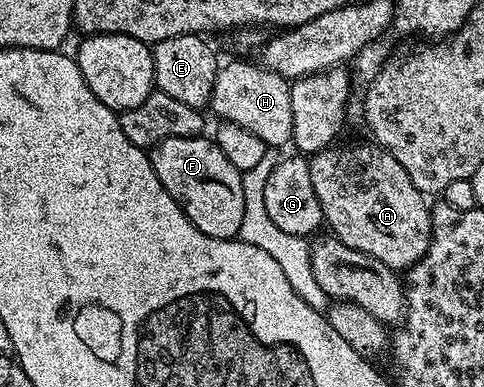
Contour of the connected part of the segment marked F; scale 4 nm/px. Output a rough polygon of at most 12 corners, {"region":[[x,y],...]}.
{"region":[[205,135],[148,152],[156,178],[204,234],[233,240],[242,173]]}

